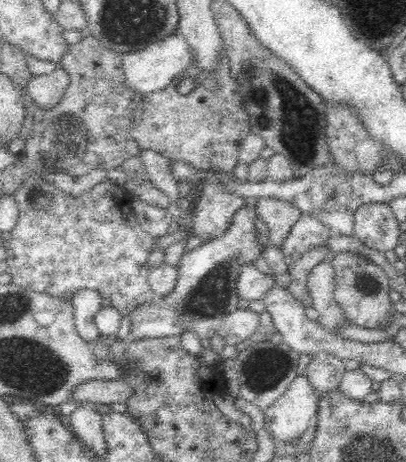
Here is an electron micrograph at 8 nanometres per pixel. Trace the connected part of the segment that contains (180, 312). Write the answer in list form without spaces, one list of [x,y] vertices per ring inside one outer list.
[[[246,206],[236,212],[232,226],[226,230],[224,236],[206,242],[204,246],[184,254],[176,266],[178,280],[170,294],[164,298],[154,296],[152,302],[144,302],[136,306],[136,310],[130,314],[126,324],[130,324],[130,334],[126,340],[130,342],[144,342],[152,338],[182,338],[184,332],[194,332],[200,342],[206,342],[218,334],[218,328],[222,326],[224,318],[238,308],[240,296],[236,290],[238,280],[238,268],[240,264],[254,264],[256,258],[262,252],[262,246],[256,242],[254,236],[254,220],[256,212],[252,206]]]

